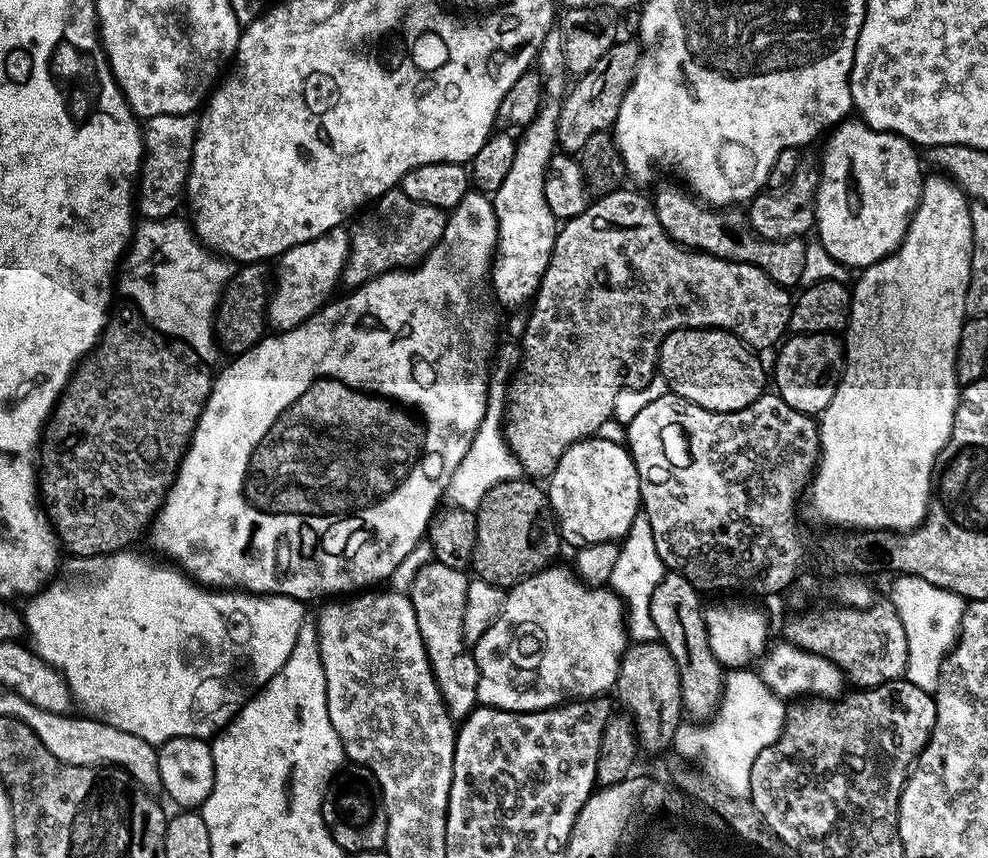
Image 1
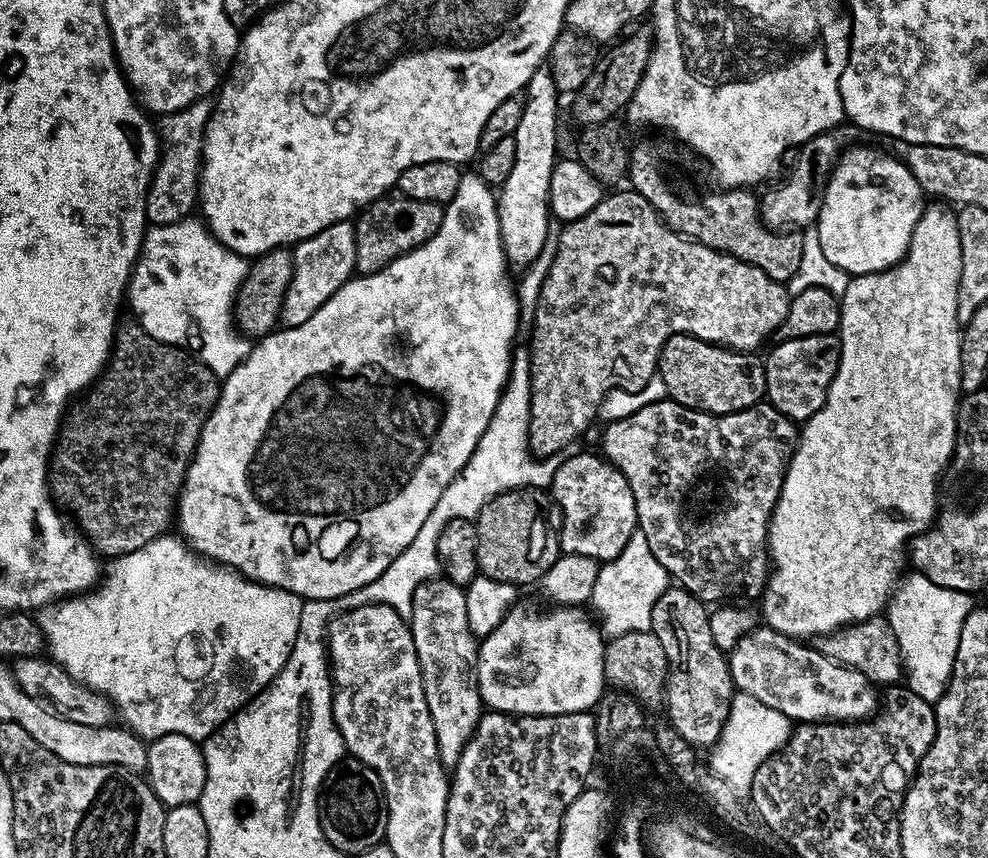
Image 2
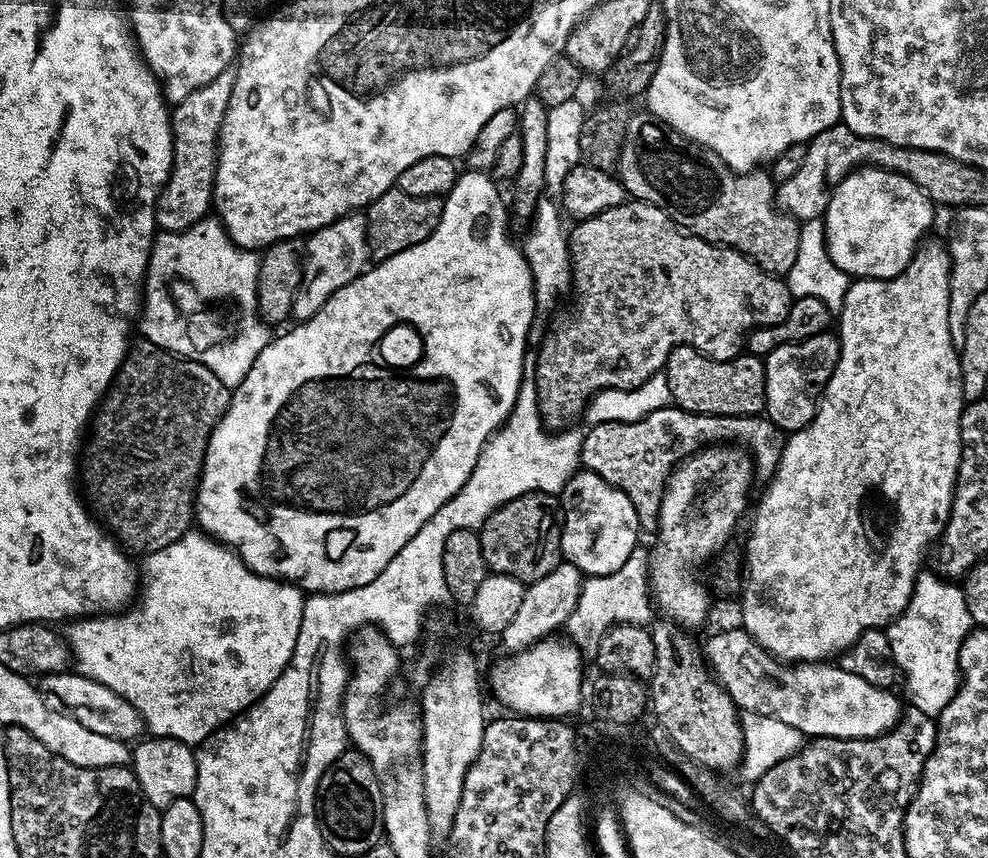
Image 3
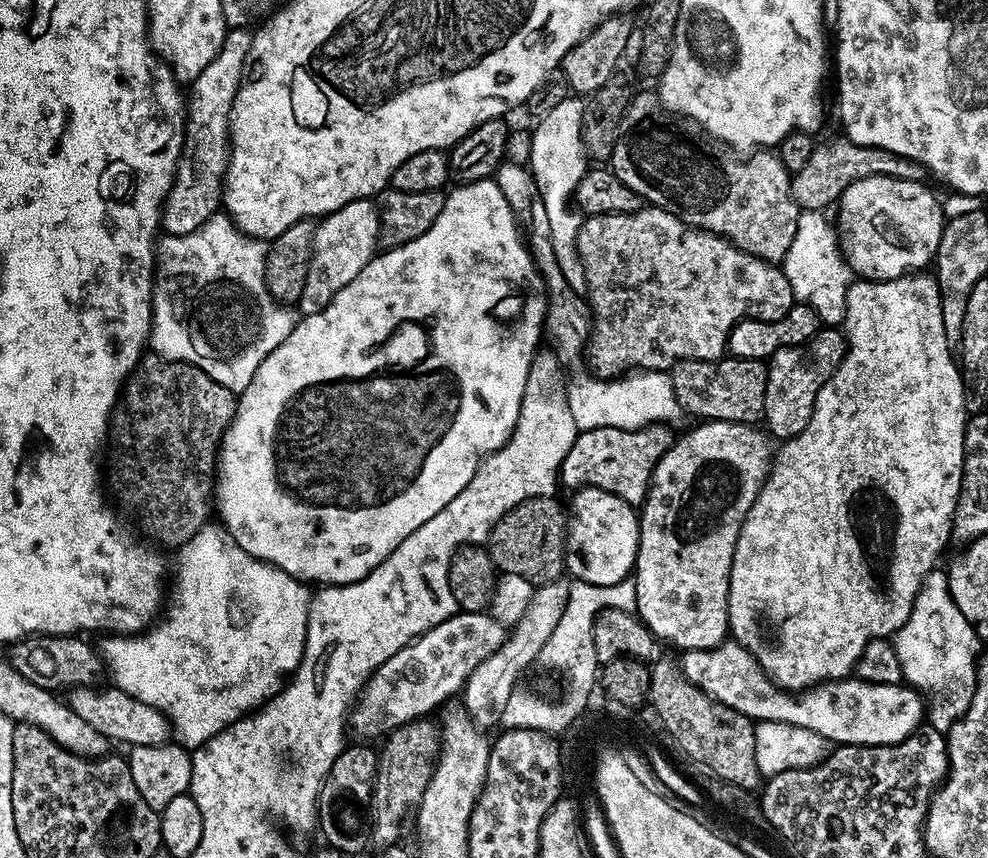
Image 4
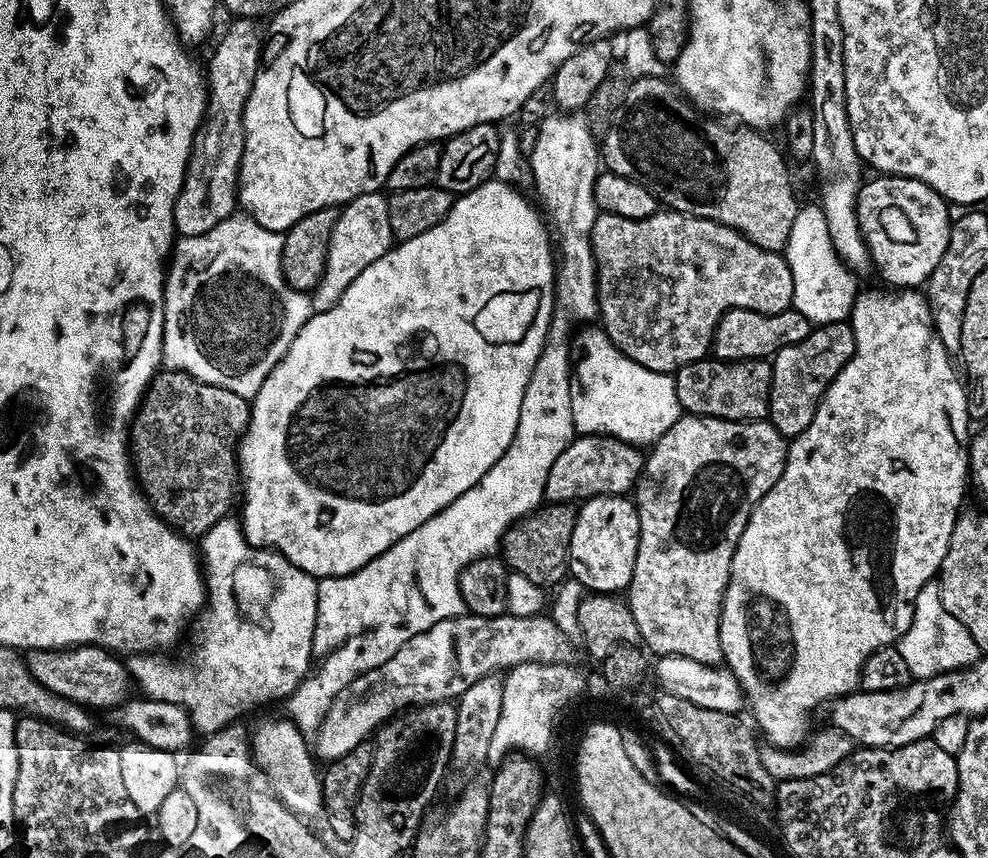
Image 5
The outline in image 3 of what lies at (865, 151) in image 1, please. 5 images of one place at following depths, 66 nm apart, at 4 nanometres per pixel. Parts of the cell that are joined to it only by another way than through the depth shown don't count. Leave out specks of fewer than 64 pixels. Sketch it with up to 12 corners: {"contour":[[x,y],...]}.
{"contour":[[857,167],[822,216],[850,278],[894,278],[929,235],[908,176]]}

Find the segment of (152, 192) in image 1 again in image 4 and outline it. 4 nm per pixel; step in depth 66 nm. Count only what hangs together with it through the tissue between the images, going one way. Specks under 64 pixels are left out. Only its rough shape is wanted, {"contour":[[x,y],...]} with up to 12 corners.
{"contour":[[229,28],[191,81],[184,145],[162,228],[221,211],[228,127],[252,32]]}

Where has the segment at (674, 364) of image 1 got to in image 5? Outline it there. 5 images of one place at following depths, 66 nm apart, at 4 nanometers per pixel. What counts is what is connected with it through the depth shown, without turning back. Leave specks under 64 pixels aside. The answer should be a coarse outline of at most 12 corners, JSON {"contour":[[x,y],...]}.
{"contour":[[705,358],[674,374],[681,409],[768,415],[772,366]]}

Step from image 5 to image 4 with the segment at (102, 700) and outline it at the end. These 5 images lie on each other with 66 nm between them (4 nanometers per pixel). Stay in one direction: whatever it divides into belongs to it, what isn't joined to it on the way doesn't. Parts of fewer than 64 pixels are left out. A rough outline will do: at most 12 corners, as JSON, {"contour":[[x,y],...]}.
{"contour":[[25,636],[6,656],[49,690],[91,688],[104,661],[87,639]]}

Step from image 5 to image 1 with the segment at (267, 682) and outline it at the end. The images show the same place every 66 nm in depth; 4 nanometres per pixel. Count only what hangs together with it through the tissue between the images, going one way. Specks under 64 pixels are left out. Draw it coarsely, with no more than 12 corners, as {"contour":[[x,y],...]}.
{"contour":[[136,550],[22,608],[91,719],[215,737],[305,601]]}

